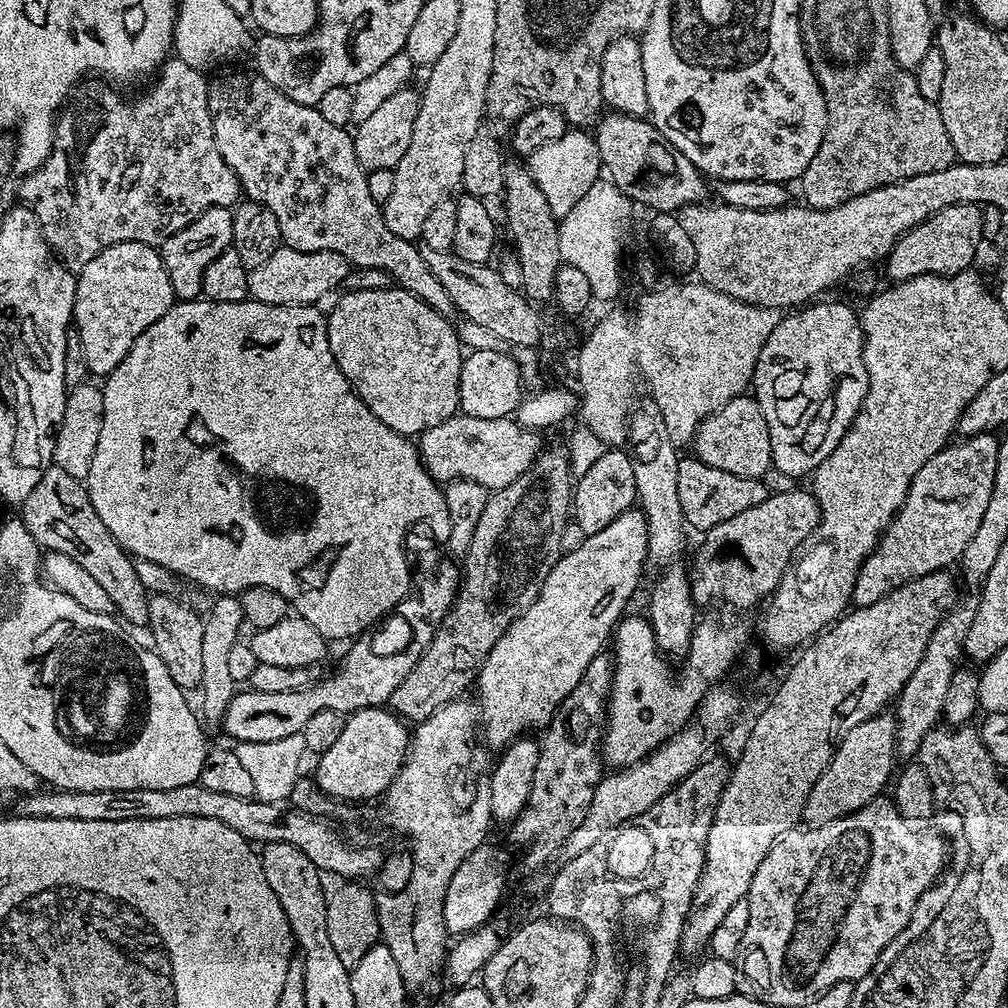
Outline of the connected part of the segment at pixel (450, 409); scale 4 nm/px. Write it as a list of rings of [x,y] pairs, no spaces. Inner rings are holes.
[[[356,288],[348,292],[327,313],[328,341],[334,362],[346,374],[352,388],[370,406],[379,420],[404,435],[423,434],[443,420],[457,415],[460,399],[460,340],[452,329],[453,321],[434,309],[427,301],[405,288]]]

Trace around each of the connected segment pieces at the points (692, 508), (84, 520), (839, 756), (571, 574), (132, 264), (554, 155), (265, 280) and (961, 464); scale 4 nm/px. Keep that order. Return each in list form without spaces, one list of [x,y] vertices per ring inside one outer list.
[[[680,458],[677,466],[678,499],[684,523],[689,529],[697,528],[700,534],[707,534],[714,526],[734,518],[734,514],[742,514],[742,510],[750,510],[750,506],[758,506],[758,502],[770,494],[770,488],[764,485],[763,479],[730,474],[727,470],[706,466],[706,462],[695,458]]]
[[[45,467],[38,478],[38,486],[23,497],[22,504],[23,522],[37,545],[74,558],[78,566],[83,566],[98,581],[102,590],[112,593],[112,607],[117,613],[120,611],[126,623],[147,625],[149,589],[142,586],[133,557],[120,547],[110,530],[102,526],[102,518],[98,518],[98,510],[94,510],[87,487],[81,481],[70,478],[61,468]]]
[[[888,714],[873,716],[871,720],[862,722],[854,726],[854,730],[847,732],[836,745],[832,761],[818,778],[814,790],[810,790],[804,807],[803,823],[821,828],[824,824],[849,816],[851,812],[857,812],[859,808],[873,803],[888,780],[888,771],[892,768],[892,760],[894,761],[895,740],[895,721]]]
[[[633,506],[628,511],[623,512],[618,518],[614,518],[614,522],[610,522],[610,526],[606,526],[606,530],[598,530],[593,536],[586,536],[577,549],[565,551],[560,559],[556,561],[556,565],[550,570],[550,574],[546,574],[546,578],[540,583],[540,594],[535,602],[520,613],[520,617],[512,622],[512,625],[502,634],[502,638],[498,638],[498,642],[490,650],[490,654],[484,660],[480,671],[484,673],[484,700],[486,701],[486,727],[488,727],[488,736],[492,736],[492,744],[503,744],[505,748],[513,743],[517,738],[523,737],[527,728],[547,729],[552,719],[556,716],[556,711],[560,705],[571,696],[572,692],[578,686],[578,682],[582,682],[582,678],[586,674],[586,670],[590,666],[590,662],[594,662],[596,656],[601,655],[604,643],[609,643],[610,637],[613,635],[614,629],[621,619],[620,616],[624,612],[624,607],[628,604],[628,599],[636,592],[640,580],[645,575],[644,560],[647,558],[647,522],[644,514],[639,507]]]
[[[118,242],[102,250],[76,278],[72,324],[80,339],[84,361],[96,378],[107,377],[119,366],[134,342],[174,303],[170,278],[159,251],[142,242]]]
[[[567,130],[560,138],[554,138],[554,142],[546,142],[532,155],[527,157],[526,164],[529,164],[530,175],[538,182],[544,197],[550,202],[550,210],[557,218],[570,214],[570,210],[594,186],[596,180],[601,179],[602,165],[598,146],[591,135],[588,136],[584,130]]]
[[[277,246],[272,249],[270,258],[248,273],[249,297],[266,306],[289,308],[295,304],[313,304],[336,288],[348,276],[350,265],[342,254],[334,254],[330,250],[321,252],[303,252]]]
[[[985,430],[969,435],[967,438],[960,438],[964,440],[958,441],[957,444],[949,443],[941,452],[934,454],[934,458],[930,458],[930,462],[926,462],[922,470],[918,470],[903,506],[891,527],[884,532],[875,551],[865,561],[860,577],[856,579],[854,600],[859,607],[870,606],[885,593],[892,592],[900,585],[929,574],[939,573],[939,568],[952,563],[955,565],[961,559],[968,543],[982,526],[983,515],[994,494],[996,469],[999,466],[1002,449],[1000,449],[999,442],[992,436],[995,435]]]

